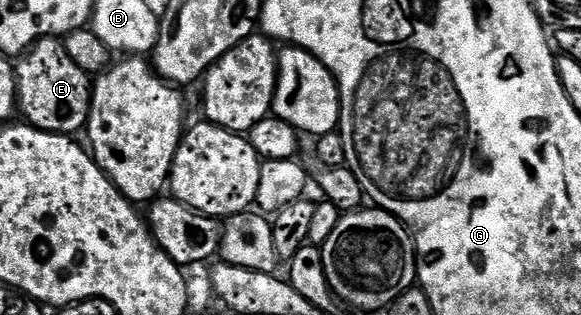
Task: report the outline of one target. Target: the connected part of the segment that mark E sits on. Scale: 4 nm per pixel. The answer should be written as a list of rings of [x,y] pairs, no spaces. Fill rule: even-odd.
[[[53,36],[37,40],[23,52],[16,64],[18,73],[18,106],[25,123],[61,136],[81,133],[90,121],[91,77],[68,54],[65,43]]]

